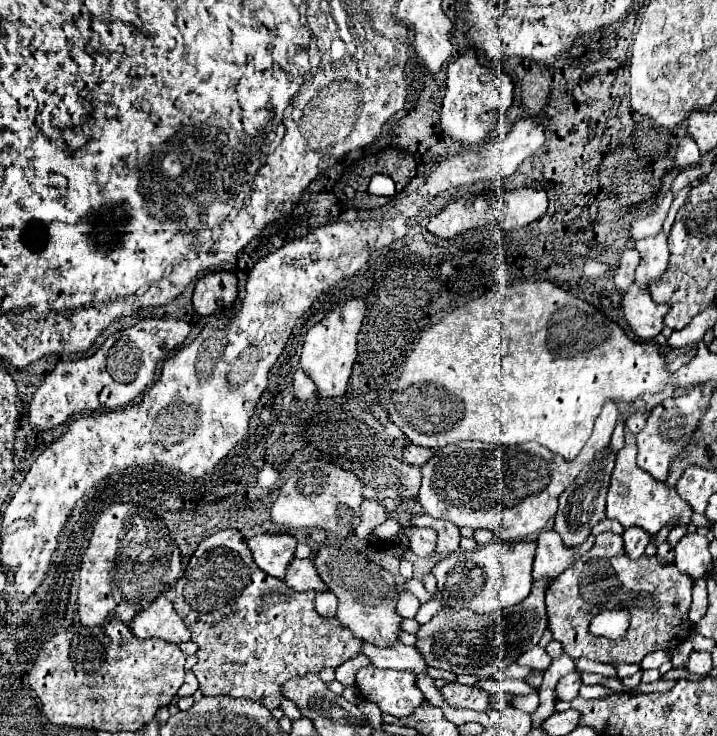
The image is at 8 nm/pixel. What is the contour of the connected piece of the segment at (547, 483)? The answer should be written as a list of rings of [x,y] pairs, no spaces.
[[[605,407],[595,421],[591,439],[573,461],[565,461],[537,443],[505,447],[471,441],[443,447],[421,467],[423,481],[419,503],[431,517],[447,519],[457,527],[489,529],[503,541],[533,539],[541,533],[547,521],[555,517],[559,495],[575,481],[581,467],[591,463],[595,453],[609,445],[615,423],[617,409]]]

